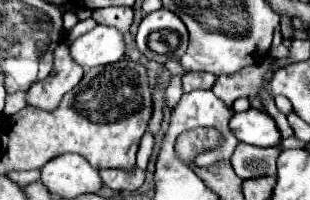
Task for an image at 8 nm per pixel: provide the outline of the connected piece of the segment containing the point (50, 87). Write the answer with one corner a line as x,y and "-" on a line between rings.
60,44
54,50
54,66
48,78
36,82
28,90
28,104
42,108
42,110
54,110
60,102
60,98
72,90
84,76
84,68
76,66
72,62
72,56
68,54
68,44

